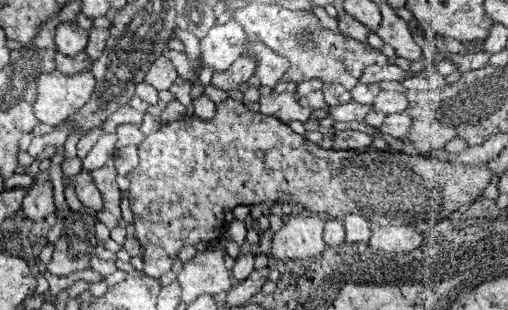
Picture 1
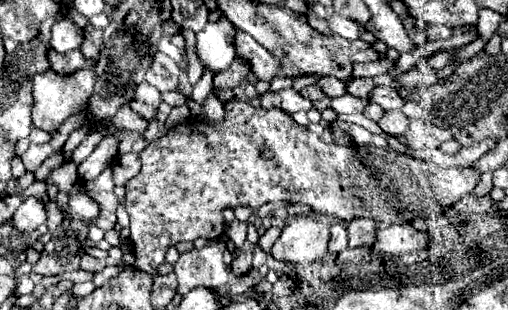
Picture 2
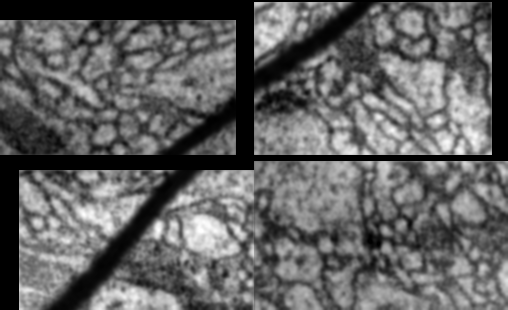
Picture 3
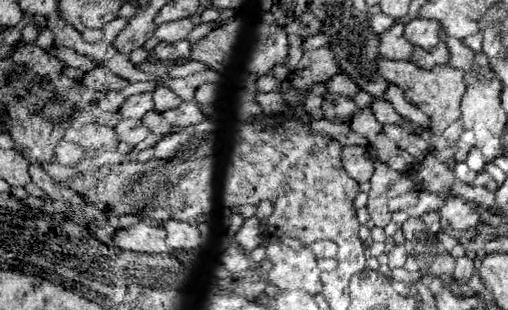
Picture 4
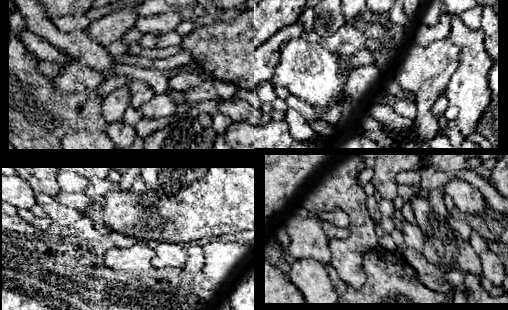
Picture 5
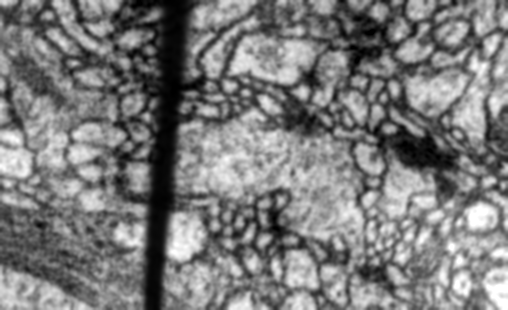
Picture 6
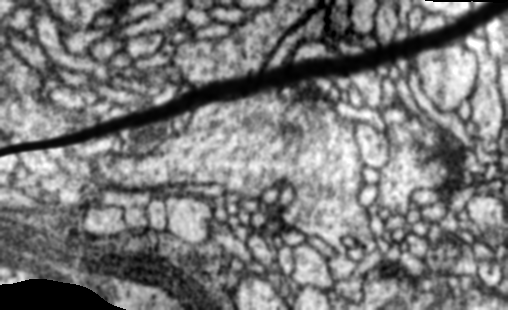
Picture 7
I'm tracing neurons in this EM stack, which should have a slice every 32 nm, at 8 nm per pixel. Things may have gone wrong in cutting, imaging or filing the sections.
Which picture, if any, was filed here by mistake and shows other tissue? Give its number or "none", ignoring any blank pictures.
none

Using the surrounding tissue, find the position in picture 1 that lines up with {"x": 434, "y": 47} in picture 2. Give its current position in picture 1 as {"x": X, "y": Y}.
{"x": 442, "y": 56}

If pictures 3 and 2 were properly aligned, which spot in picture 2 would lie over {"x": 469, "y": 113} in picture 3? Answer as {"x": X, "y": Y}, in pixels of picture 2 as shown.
{"x": 11, "y": 128}

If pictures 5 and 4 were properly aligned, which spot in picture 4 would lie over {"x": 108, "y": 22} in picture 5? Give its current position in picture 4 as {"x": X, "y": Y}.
{"x": 129, "y": 32}

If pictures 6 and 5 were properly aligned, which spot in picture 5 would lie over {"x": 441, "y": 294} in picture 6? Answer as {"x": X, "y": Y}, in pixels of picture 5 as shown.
{"x": 477, "y": 284}

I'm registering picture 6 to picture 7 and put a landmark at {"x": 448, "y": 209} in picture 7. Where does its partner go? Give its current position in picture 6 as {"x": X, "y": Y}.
{"x": 446, "y": 216}

